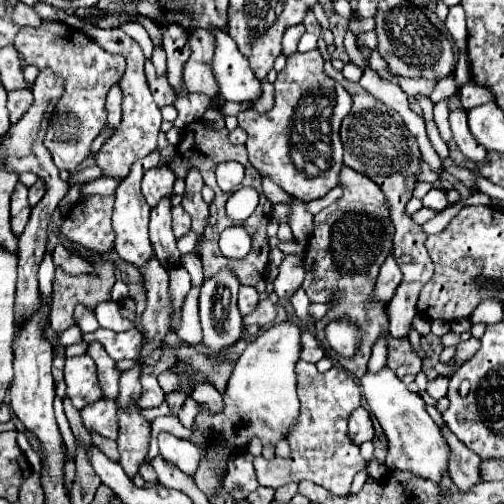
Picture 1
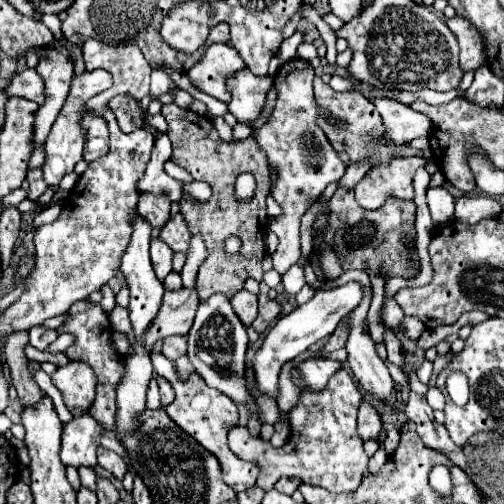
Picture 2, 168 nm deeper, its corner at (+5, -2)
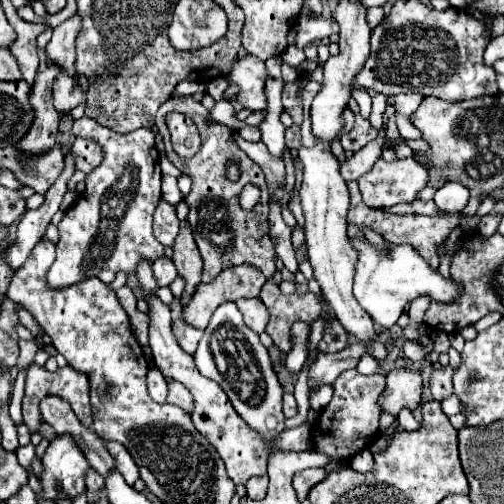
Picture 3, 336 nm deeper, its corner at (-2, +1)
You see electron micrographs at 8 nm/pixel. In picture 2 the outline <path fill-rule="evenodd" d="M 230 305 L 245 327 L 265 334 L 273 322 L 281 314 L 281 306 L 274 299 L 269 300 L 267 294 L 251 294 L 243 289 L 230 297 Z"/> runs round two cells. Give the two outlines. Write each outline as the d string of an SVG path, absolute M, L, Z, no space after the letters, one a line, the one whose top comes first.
M243 289L230 297L230 305L245 327L251 327L258 315L258 296Z
M258 293L258 315L251 323L256 332L265 334L273 322L281 314L281 306L274 299L269 300L267 294Z

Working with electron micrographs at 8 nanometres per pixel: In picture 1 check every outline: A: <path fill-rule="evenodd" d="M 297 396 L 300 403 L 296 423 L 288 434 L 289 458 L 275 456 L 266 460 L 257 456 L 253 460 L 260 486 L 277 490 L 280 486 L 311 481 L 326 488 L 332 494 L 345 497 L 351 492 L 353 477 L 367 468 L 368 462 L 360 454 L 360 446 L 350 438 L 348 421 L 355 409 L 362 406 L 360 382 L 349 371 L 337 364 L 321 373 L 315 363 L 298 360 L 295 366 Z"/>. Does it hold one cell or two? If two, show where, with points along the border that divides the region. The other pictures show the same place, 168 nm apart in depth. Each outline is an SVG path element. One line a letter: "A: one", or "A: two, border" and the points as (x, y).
A: one

